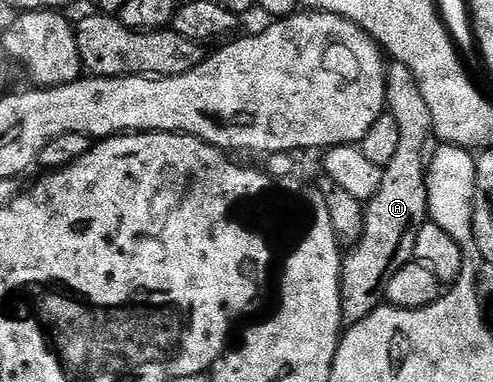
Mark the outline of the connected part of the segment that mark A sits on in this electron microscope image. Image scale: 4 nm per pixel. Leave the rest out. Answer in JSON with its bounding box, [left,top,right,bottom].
[341,62,433,325]

